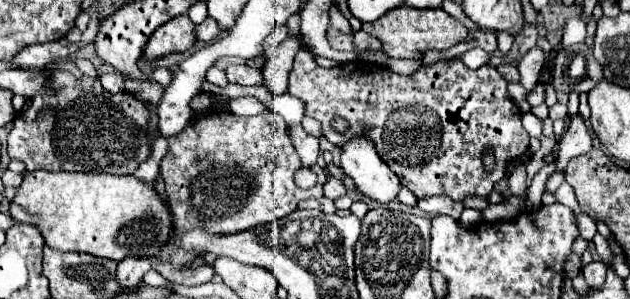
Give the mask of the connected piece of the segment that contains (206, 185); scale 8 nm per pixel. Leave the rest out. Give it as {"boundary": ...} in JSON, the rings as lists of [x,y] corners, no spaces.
{"boundary":[[[273,110],[251,118],[237,116],[233,112],[193,118],[183,134],[167,140],[169,150],[161,160],[161,176],[167,186],[167,200],[175,218],[177,232],[195,228],[203,228],[211,234],[229,234],[239,230],[243,232],[295,212],[301,200],[323,196],[323,184],[327,182],[327,174],[317,164],[311,166],[311,172],[317,174],[317,184],[311,190],[303,190],[295,184],[295,172],[301,168],[301,160],[289,138],[285,120]]]}

